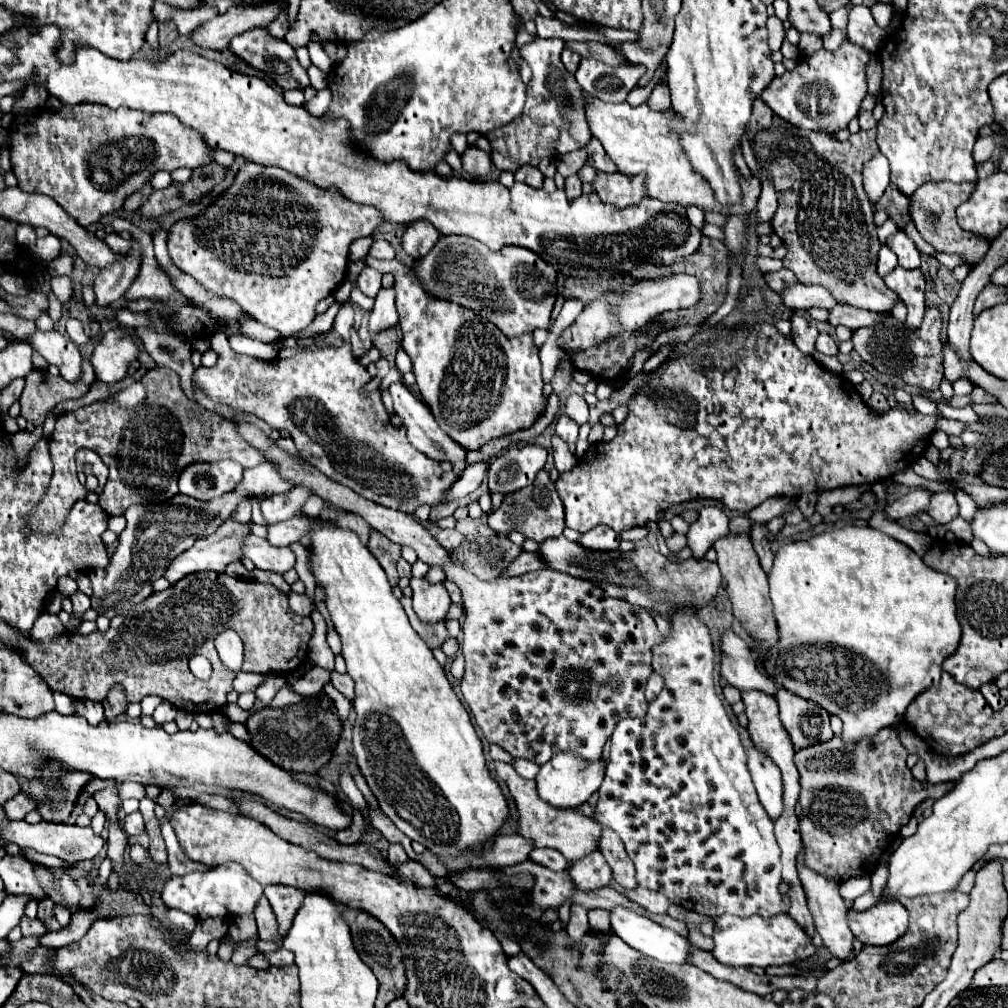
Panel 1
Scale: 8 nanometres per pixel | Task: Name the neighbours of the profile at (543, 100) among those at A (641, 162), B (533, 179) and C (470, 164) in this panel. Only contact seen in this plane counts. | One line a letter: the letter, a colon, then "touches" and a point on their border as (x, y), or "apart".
A: touches (585, 117)
B: touches (524, 165)
C: touches (490, 159)

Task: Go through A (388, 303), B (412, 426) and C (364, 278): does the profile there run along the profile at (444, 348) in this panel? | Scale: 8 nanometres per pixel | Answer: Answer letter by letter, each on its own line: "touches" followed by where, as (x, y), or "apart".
A: touches (395, 304)
B: touches (440, 426)
C: touches (374, 268)

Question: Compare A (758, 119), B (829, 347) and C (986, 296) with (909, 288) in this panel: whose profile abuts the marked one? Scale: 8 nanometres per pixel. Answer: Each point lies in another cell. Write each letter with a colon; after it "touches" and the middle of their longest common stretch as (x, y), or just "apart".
A: touches (892, 290)
B: apart
C: apart

